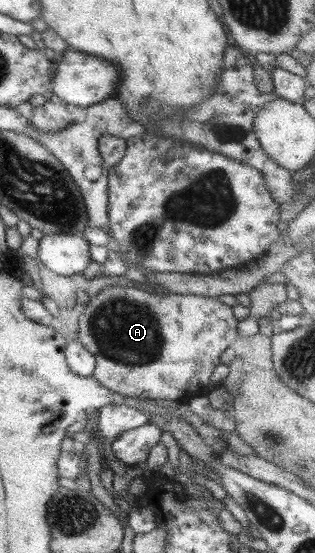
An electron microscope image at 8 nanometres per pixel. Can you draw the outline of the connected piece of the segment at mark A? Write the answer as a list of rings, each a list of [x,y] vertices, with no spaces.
[[[108,285],[90,298],[84,312],[78,316],[76,340],[94,356],[95,369],[91,378],[102,387],[129,398],[181,401],[182,397],[196,397],[200,386],[209,384],[214,367],[220,364],[218,356],[235,343],[238,321],[231,308],[216,298],[151,291],[142,285],[133,288]]]

